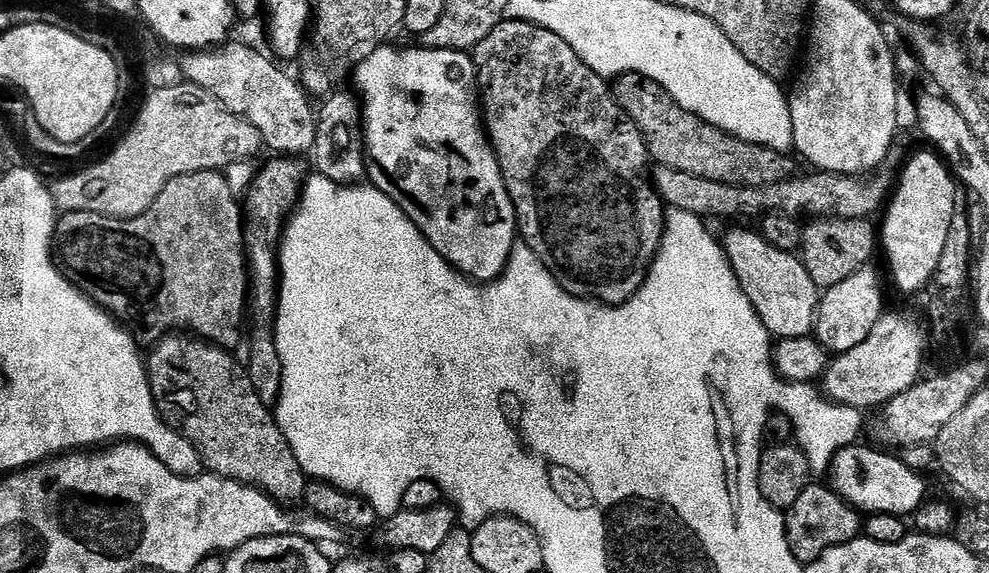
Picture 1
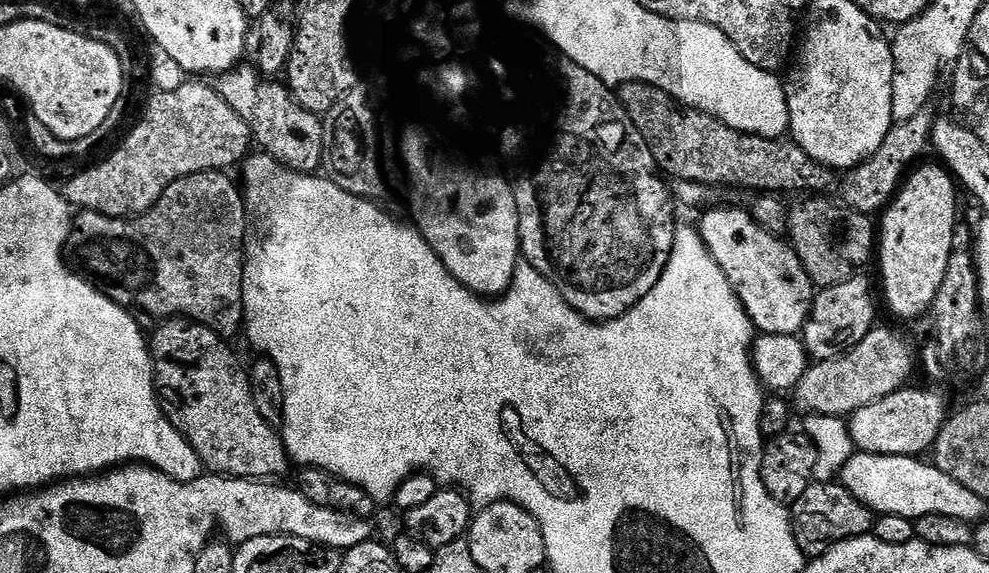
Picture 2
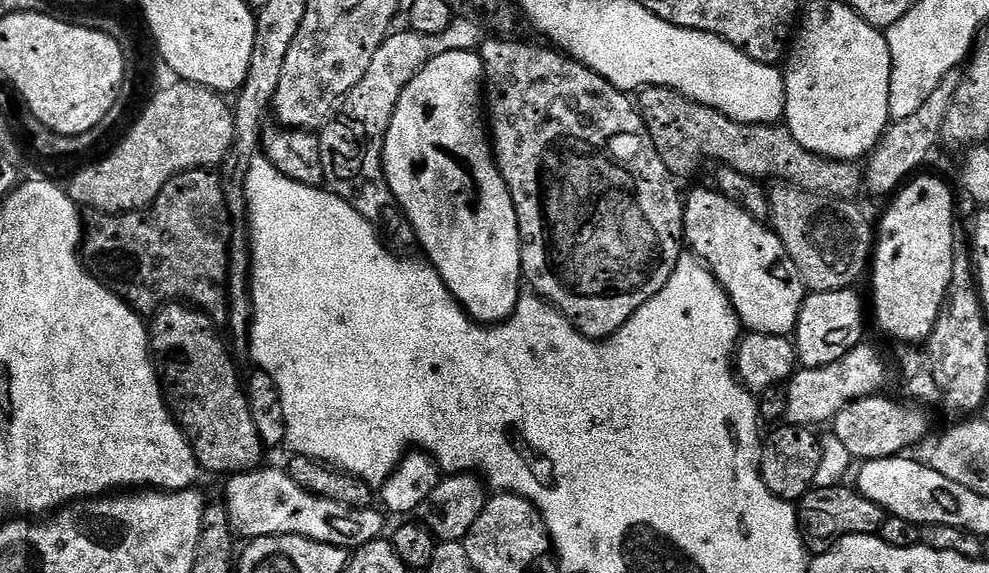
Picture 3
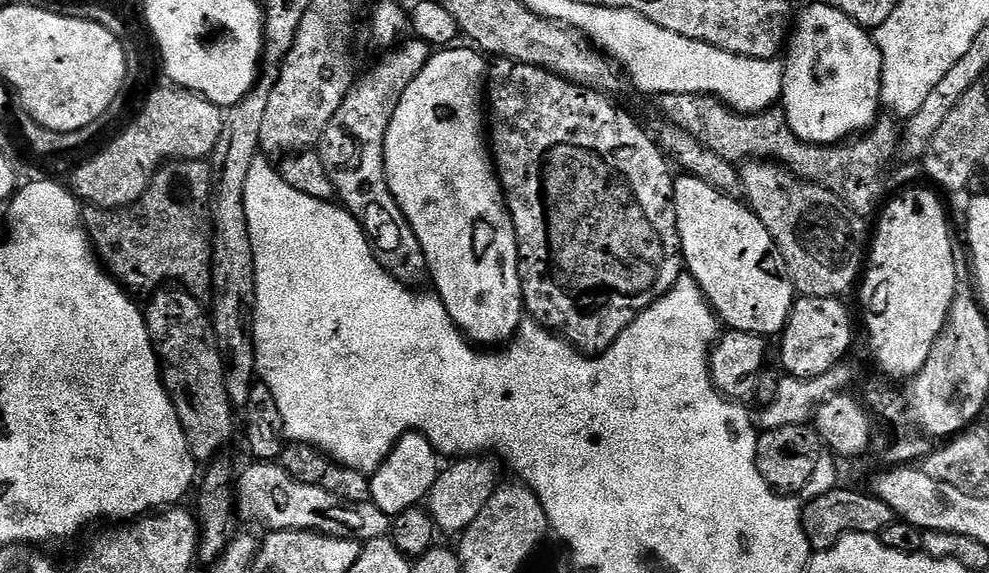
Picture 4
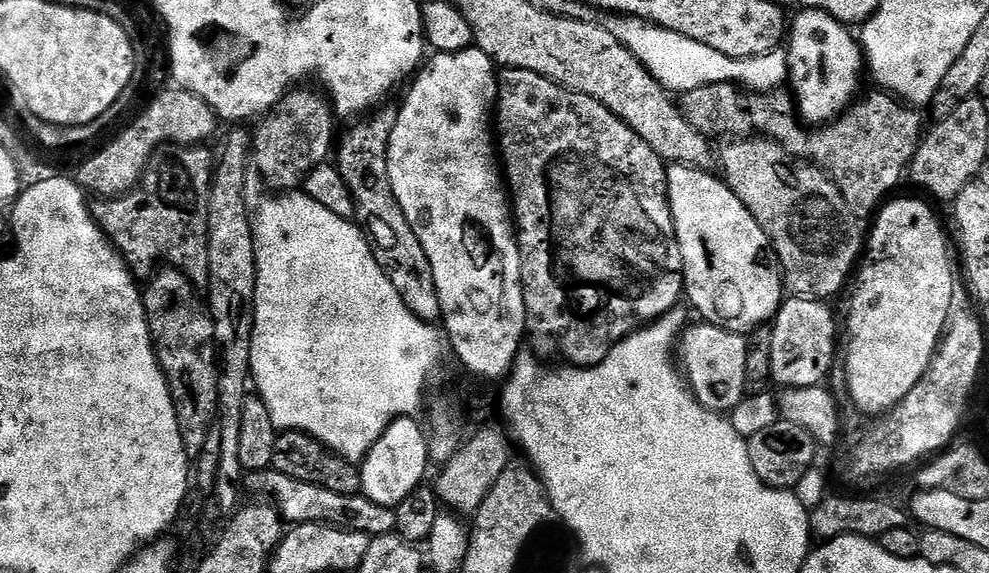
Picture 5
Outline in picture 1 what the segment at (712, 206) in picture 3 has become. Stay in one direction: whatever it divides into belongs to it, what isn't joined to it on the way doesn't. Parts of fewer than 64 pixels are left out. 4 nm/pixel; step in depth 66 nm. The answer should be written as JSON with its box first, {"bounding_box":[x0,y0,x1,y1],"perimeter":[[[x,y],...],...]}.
{"bounding_box":[722,228,821,340],"perimeter":[[[732,228],[722,236],[724,252],[730,266],[758,318],[767,326],[773,337],[793,340],[812,336],[816,326],[816,311],[820,309],[821,289],[816,287],[814,278],[806,270],[799,255],[778,250],[770,246],[759,231],[748,228]]]}

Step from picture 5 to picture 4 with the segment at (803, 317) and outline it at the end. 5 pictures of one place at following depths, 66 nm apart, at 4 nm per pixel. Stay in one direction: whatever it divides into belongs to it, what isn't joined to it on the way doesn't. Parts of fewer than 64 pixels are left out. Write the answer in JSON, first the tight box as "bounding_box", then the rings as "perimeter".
{"bounding_box":[778,296,852,380],"perimeter":[[[800,296],[792,305],[792,313],[778,340],[780,364],[787,375],[812,380],[847,357],[844,355],[852,348],[852,316],[844,302],[834,296]]]}

